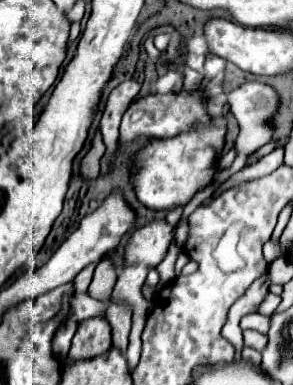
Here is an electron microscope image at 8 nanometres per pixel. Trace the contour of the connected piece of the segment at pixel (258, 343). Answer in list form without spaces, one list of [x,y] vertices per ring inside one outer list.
[[[244,331],[244,347],[252,347],[260,351],[264,349],[264,341],[268,341],[266,335],[260,335],[258,331]]]

